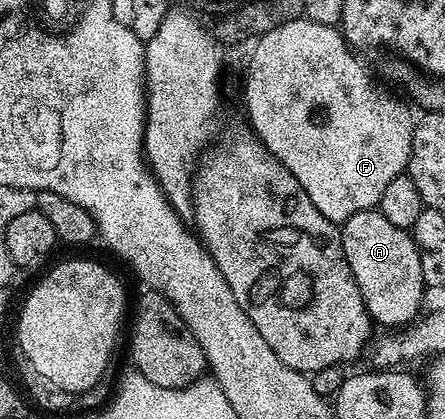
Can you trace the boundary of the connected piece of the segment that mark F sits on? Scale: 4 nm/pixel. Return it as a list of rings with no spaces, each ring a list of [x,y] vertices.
[[[305,17],[294,19],[258,36],[253,46],[247,63],[247,80],[243,83],[250,130],[297,177],[297,185],[317,205],[317,213],[330,223],[341,225],[353,213],[378,208],[381,192],[389,181],[406,172],[416,129],[413,119],[411,123],[412,108],[371,80],[359,60],[362,58],[347,46],[338,26],[317,25]]]

